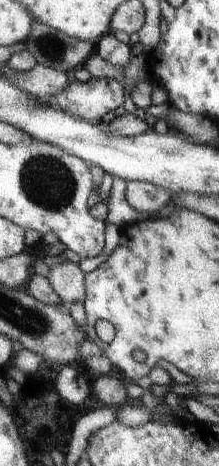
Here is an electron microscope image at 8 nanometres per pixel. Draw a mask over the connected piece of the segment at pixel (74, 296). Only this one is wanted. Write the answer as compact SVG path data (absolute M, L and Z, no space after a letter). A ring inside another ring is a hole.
M63 261L49 266L46 279L59 297L61 303L69 305L75 301L82 302L85 292L84 272L77 263Z

